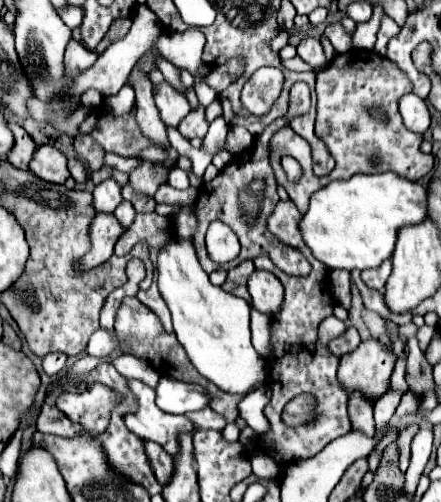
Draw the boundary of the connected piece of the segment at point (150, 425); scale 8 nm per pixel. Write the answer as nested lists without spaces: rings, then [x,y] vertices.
[[[136,379],[128,381],[132,393],[138,397],[138,411],[126,415],[126,427],[140,439],[154,441],[176,455],[182,433],[194,433],[196,425],[186,415],[170,415],[158,409],[156,391]]]

